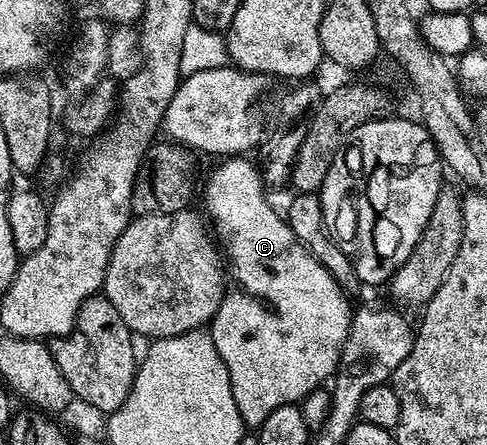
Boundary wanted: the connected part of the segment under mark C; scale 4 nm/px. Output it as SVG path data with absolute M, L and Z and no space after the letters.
M228 157L221 163L224 164L208 179L208 209L224 238L222 245L230 260L230 279L233 284L236 282L236 288L233 286L225 294L210 322L210 334L214 349L218 349L230 373L234 405L238 405L244 426L256 429L274 409L287 403L299 404L311 391L335 376L354 311L351 306L348 308L349 296L344 288L297 241L288 228L287 218L268 204L257 164L253 160L252 164L248 157Z

